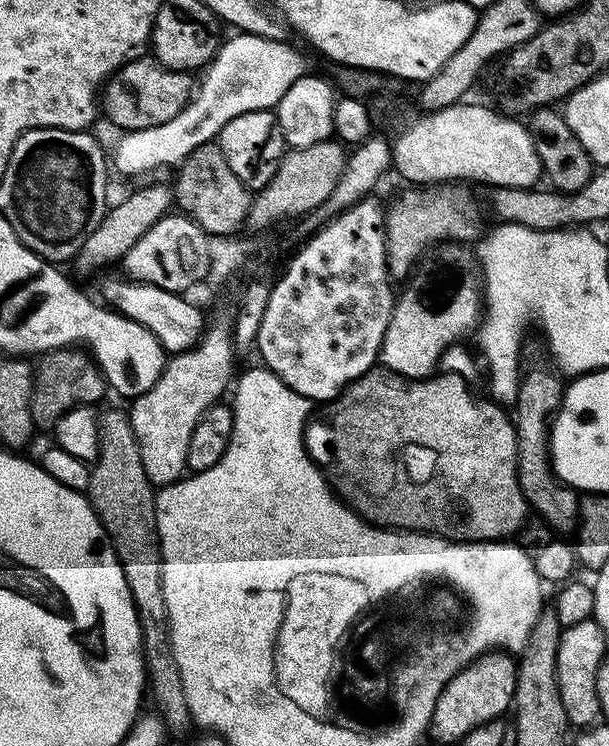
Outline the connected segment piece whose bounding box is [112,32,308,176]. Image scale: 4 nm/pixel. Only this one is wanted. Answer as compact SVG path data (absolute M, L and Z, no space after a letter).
M235 33L234 37L228 39L228 37L221 43L219 51L216 52L215 58L212 60L211 64L208 65L207 69L203 71L202 82L197 85L195 92L193 93L192 99L189 101L188 105L183 108L182 111L179 111L178 114L174 116L168 122L162 123L160 126L156 127L148 127L148 128L139 128L136 131L125 131L120 134L120 138L118 140L118 144L114 150L114 158L112 157L112 166L113 169L116 169L126 175L126 176L138 176L140 174L144 174L146 172L150 172L160 166L171 166L179 165L181 161L183 161L186 157L191 154L194 149L196 149L200 145L209 144L212 141L215 141L221 132L226 126L227 122L230 122L231 119L236 118L239 114L250 113L250 112L262 112L262 111L271 111L275 109L280 100L282 100L282 96L284 96L286 90L296 82L300 77L307 75L308 68L306 68L306 60L305 58L292 47L288 46L285 41L266 39L265 36L260 35L250 35L248 33Z

